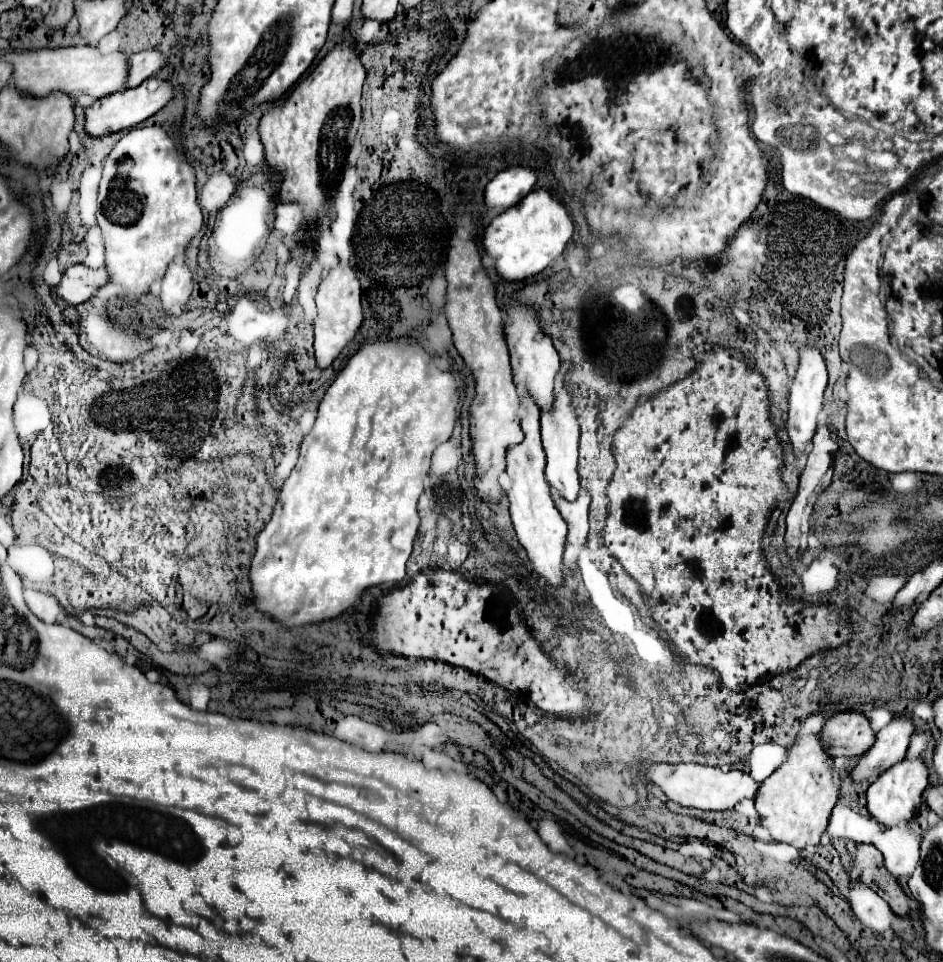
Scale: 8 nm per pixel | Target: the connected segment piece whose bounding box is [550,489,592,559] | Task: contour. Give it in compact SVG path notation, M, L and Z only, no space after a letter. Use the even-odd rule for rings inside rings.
M550 489L550 495L554 499L556 509L568 523L568 535L566 535L566 559L576 557L580 547L586 543L588 535L588 505L590 505L590 493L580 491L578 501L568 503L556 489Z

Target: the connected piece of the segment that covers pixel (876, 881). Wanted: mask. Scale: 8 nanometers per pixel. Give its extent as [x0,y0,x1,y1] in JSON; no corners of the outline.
[856,845,910,917]

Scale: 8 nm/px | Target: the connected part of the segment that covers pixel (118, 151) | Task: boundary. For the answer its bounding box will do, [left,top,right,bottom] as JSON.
[96,125,202,313]

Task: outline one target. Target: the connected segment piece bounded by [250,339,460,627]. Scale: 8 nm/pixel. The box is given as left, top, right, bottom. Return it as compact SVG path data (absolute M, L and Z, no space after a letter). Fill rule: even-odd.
M388 339L388 341L364 343L348 359L346 367L338 373L334 383L328 387L324 399L320 401L318 419L316 419L312 431L302 441L300 459L280 489L280 497L274 507L272 519L268 521L268 525L262 529L262 533L256 539L256 555L252 559L250 581L252 581L252 589L254 589L254 603L262 613L274 617L276 621L280 621L286 627L316 623L316 621L332 619L332 617L340 615L342 611L346 611L348 607L352 607L360 599L360 593L364 589L368 589L372 585L396 583L396 581L404 579L406 561L412 553L412 541L414 541L418 525L420 525L416 503L424 491L424 477L428 475L428 469L430 469L430 457L440 443L444 443L452 437L454 425L458 421L458 409L460 409L460 397L458 397L456 375L452 371L440 371L436 367L436 357L432 357L418 341L410 341L410 339L390 341Z

